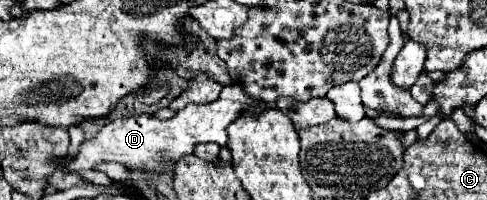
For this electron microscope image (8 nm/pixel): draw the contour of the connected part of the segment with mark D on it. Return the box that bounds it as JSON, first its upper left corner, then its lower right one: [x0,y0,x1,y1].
[62,85,268,171]

